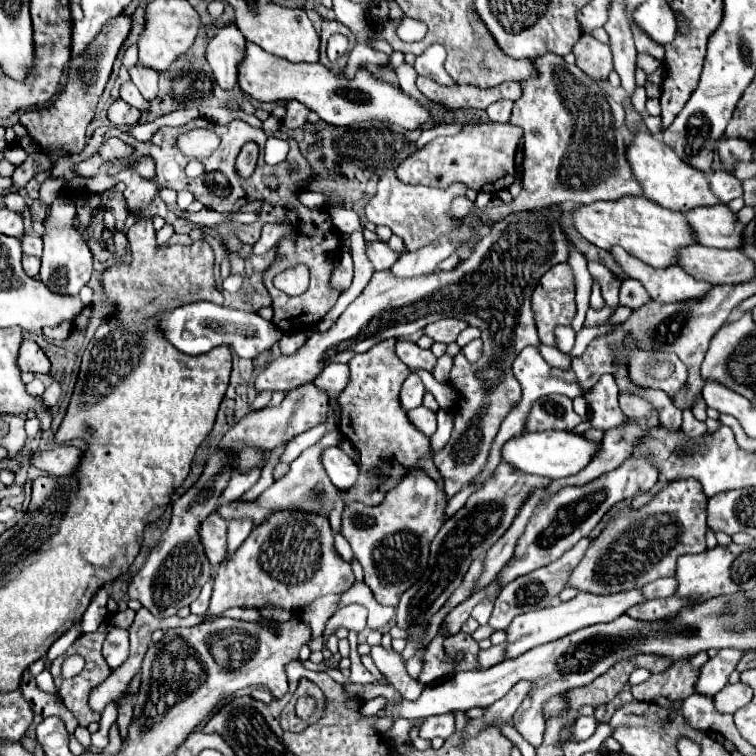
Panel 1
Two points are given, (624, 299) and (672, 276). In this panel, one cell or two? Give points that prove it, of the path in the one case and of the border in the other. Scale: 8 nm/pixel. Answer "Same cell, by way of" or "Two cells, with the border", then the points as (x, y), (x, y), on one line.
Two cells, with the border (629, 278), (640, 281), (647, 290), (647, 293), (652, 297), (652, 300)

